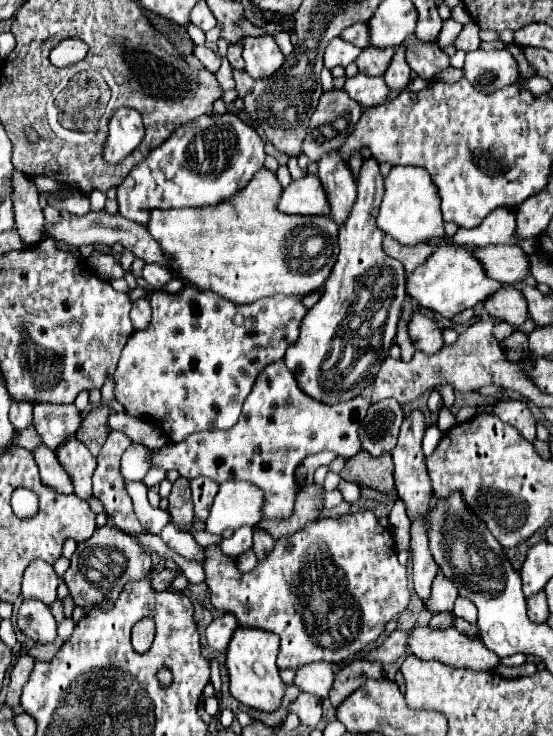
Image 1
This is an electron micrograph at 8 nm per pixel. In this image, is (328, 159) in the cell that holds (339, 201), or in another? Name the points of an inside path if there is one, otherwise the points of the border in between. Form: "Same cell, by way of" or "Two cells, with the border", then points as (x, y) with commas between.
Same cell, by way of (323, 177)

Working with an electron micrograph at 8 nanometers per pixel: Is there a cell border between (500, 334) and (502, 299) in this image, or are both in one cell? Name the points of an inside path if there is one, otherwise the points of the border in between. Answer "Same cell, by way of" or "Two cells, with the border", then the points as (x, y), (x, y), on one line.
Two cells, with the border (495, 322), (510, 322), (511, 324), (514, 324), (516, 327)

